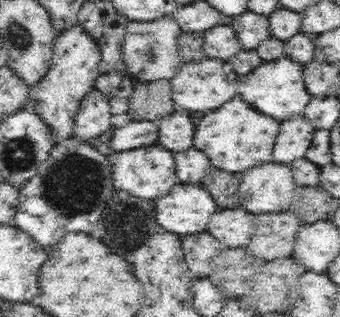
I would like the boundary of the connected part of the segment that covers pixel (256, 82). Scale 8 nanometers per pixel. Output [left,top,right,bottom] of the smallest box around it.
[239,56,312,121]

